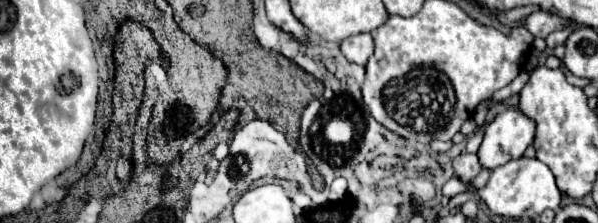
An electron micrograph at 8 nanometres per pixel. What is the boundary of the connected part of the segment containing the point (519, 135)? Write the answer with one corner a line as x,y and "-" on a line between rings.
517,109
501,111
487,127
477,151
481,167
493,171
507,161
519,159
533,143
535,123

